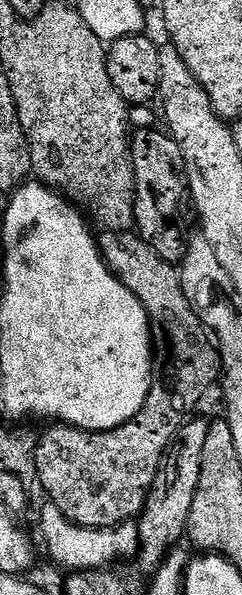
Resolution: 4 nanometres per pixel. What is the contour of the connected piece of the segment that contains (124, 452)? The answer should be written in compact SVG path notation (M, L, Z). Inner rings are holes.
M101 232L98 237L100 254L108 265L108 270L134 294L148 312L151 324L164 332L168 340L168 366L164 374L157 376L152 383L152 390L146 395L146 403L125 425L117 429L107 429L105 433L91 433L89 429L75 429L73 425L53 424L43 434L39 434L36 443L36 479L41 490L49 493L51 504L62 511L66 519L75 525L87 529L112 529L125 521L139 518L148 502L148 493L158 475L160 461L167 451L174 435L189 416L188 408L196 405L217 384L220 376L220 354L208 328L198 319L186 291L182 291L180 270L158 255L135 232Z

